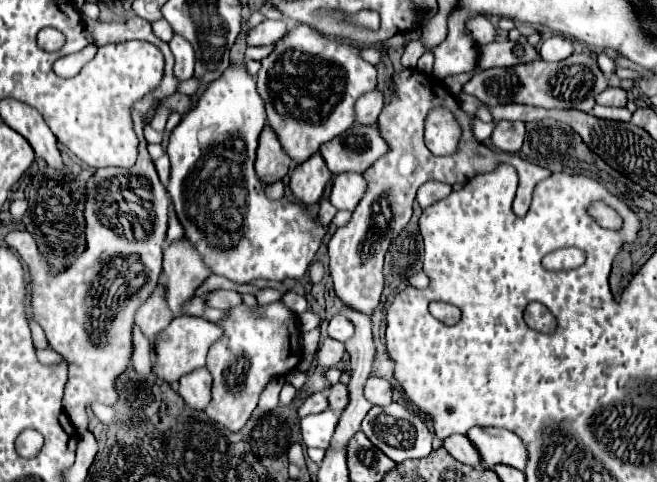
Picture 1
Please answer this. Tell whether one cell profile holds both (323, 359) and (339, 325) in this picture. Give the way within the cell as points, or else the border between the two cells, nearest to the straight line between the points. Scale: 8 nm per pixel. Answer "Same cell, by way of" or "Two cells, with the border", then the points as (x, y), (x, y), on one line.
Two cells, with the border (329, 336), (345, 344)

